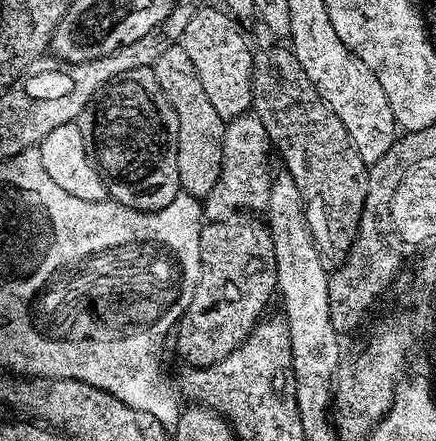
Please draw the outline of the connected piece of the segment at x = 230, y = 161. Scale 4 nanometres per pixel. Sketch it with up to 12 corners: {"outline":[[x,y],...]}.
{"outline":[[257,113],[226,121],[207,222],[267,208],[272,175]]}

